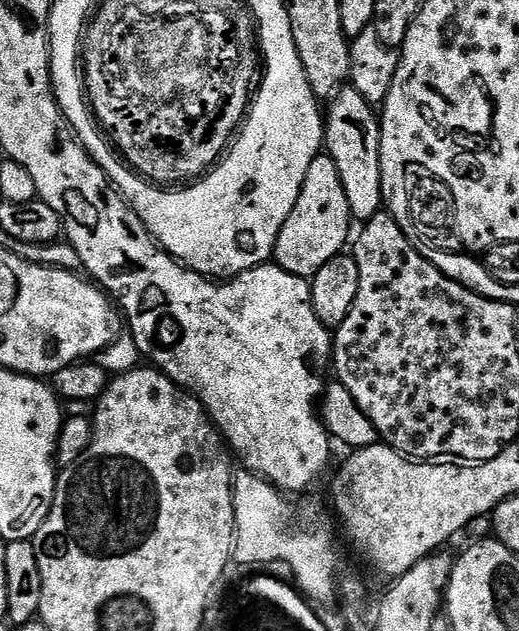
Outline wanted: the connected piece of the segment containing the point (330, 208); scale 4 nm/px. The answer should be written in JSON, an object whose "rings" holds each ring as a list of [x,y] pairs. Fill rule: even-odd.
{"rings":[[[327,154],[315,156],[310,162],[310,170],[306,170],[306,178],[302,182],[302,190],[294,202],[294,210],[286,218],[282,230],[276,239],[274,263],[279,268],[295,276],[312,278],[326,262],[341,255],[345,251],[344,243],[348,240],[348,231],[354,225],[354,217],[350,210],[350,202],[346,202],[346,190],[342,186],[342,174],[338,174],[338,166],[334,158]]]}

